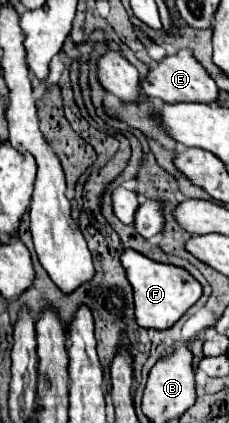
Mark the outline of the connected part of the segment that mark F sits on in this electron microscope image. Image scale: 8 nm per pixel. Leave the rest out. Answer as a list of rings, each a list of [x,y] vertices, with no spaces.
[[[124,250],[120,256],[120,262],[126,270],[126,278],[134,290],[134,308],[136,308],[136,322],[140,328],[154,328],[154,330],[166,330],[172,328],[182,314],[196,304],[196,300],[202,296],[202,286],[198,280],[194,280],[184,268],[158,264],[146,256],[142,256],[136,250]]]

